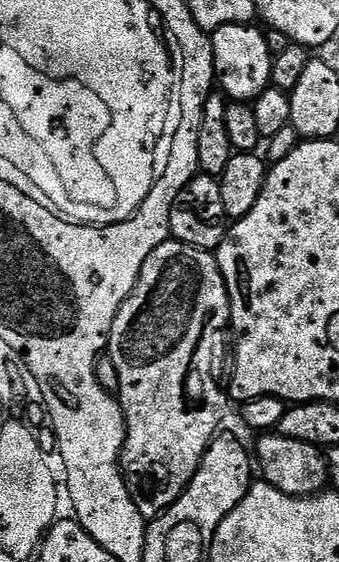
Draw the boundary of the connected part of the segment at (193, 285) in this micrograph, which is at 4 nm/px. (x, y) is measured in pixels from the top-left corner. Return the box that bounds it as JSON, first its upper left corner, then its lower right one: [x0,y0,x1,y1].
[108,239,230,519]

